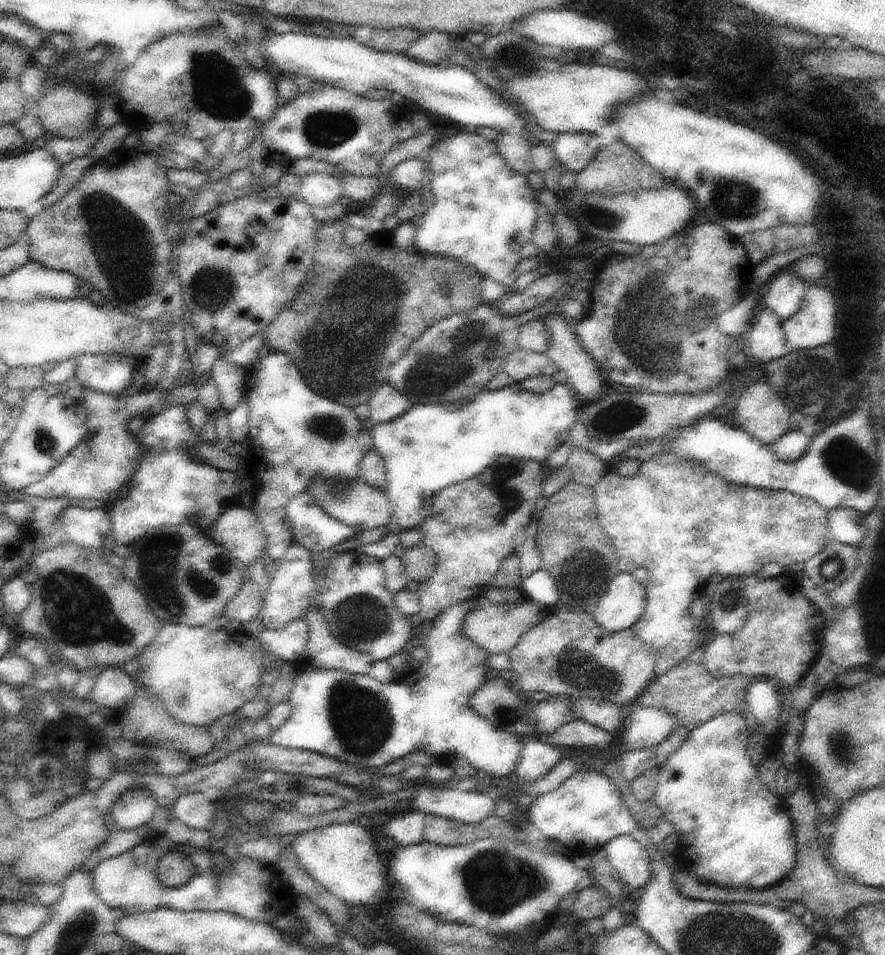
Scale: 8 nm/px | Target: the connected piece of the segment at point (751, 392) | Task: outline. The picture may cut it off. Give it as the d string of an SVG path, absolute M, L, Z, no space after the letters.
M766 380L741 390L736 407L740 427L762 444L773 445L790 429L790 410Z

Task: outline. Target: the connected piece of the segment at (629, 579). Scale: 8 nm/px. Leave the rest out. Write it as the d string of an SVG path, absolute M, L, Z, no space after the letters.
M619 572L593 610L594 620L608 632L633 627L646 612L646 596L646 586L640 584L633 573Z

